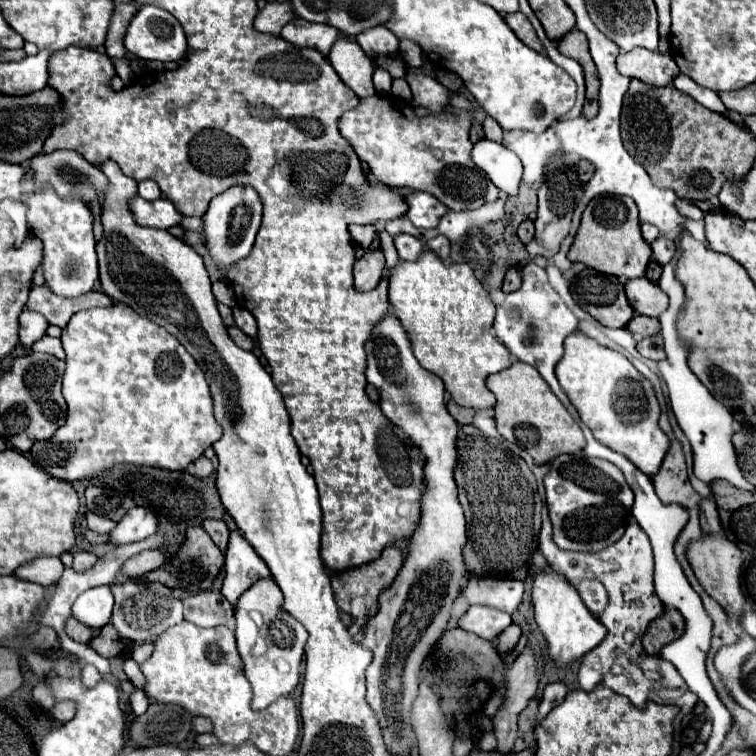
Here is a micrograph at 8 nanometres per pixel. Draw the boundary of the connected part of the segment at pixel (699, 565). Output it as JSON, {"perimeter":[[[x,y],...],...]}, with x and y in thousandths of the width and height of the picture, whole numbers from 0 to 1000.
{"perimeter":[[[931,708],[923,716],[915,716],[910,724],[910,742],[931,776],[931,782],[947,792],[955,806],[968,813],[971,819],[979,819],[984,813],[984,787],[979,779],[979,755],[981,755],[981,729],[974,718],[963,716],[958,708]]]}

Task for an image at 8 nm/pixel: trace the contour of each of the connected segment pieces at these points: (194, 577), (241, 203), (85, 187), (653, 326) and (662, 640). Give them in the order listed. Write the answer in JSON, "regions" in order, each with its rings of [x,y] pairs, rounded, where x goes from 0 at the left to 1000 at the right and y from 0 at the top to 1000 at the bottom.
{"regions":[[[[254,697],[254,702],[246,705],[246,716],[241,721],[241,726],[222,739],[222,745],[217,745],[217,750],[196,758],[190,766],[193,769],[212,769],[228,779],[243,779],[243,782],[270,782],[280,776],[280,769],[288,763],[288,758],[296,750],[296,734],[294,729],[286,724],[286,718],[280,718],[280,713],[275,710],[275,705],[267,697]]],[[[331,245],[304,247],[280,263],[275,282],[270,284],[270,311],[272,311],[272,329],[278,332],[288,356],[299,356],[299,351],[312,348],[315,343],[331,335],[347,290],[344,279],[347,263]]],[[[71,200],[63,205],[53,202],[37,213],[37,221],[45,229],[48,242],[74,247],[77,258],[101,258],[111,269],[119,269],[124,263],[132,263],[130,258],[138,258],[138,247],[140,247],[138,229],[130,221],[119,218],[108,205],[98,200]]],[[[841,417],[833,427],[831,427],[831,438],[839,440],[841,446],[862,446],[873,438],[873,425],[868,419],[852,419],[852,417]]],[[[894,806],[878,808],[876,819],[862,821],[854,840],[849,843],[852,861],[857,866],[870,866],[873,858],[905,837],[905,816]]]]}

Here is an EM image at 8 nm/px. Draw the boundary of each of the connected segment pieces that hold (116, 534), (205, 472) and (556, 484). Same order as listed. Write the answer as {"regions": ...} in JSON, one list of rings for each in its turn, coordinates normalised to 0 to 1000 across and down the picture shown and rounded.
{"regions":[[[[177,671],[169,676],[146,705],[146,718],[167,721],[177,716],[188,716],[209,702],[209,681],[193,671]]],[[[267,602],[267,604],[265,604],[265,607],[259,607],[257,612],[251,612],[246,623],[254,623],[254,628],[265,628],[265,631],[275,631],[275,628],[280,628],[283,618],[280,618],[280,610],[278,610],[278,607],[272,607],[272,604]]],[[[741,602],[728,612],[720,644],[738,724],[754,729],[796,729],[825,708],[839,655],[823,623],[810,612],[799,607]]]]}

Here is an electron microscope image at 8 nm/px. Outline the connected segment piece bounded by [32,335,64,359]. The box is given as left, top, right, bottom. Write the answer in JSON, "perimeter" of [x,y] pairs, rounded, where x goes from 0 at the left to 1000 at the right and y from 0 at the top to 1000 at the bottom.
{"perimeter":[[[56,446],[53,451],[48,451],[42,456],[42,464],[56,464],[56,467],[69,467],[77,475],[85,475],[85,462],[82,462],[82,451],[71,448],[71,446]]]}

